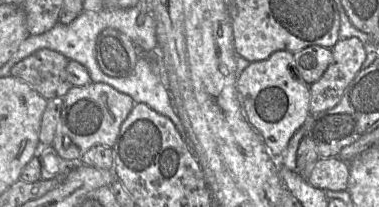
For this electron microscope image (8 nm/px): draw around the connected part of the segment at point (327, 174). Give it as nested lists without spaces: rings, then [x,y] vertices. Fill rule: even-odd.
[[[337,157],[319,158],[313,166],[307,181],[322,190],[347,190],[350,162]]]

